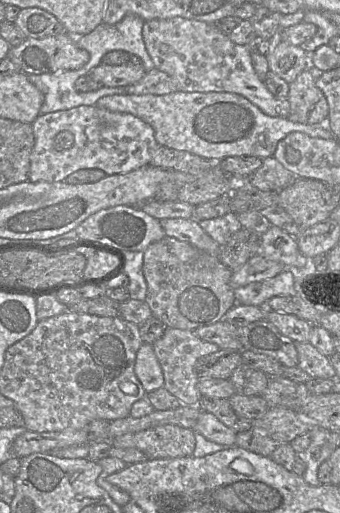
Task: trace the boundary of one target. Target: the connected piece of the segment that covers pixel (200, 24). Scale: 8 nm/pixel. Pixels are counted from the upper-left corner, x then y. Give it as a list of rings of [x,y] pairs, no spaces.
[[[174,17],[169,19],[152,19],[144,22],[143,40],[155,67],[167,73],[178,91],[184,92],[228,92],[244,96],[263,113],[271,117],[289,118],[290,103],[288,99],[275,97],[256,74],[251,59],[251,52],[246,45],[234,43],[217,24],[204,21]]]

